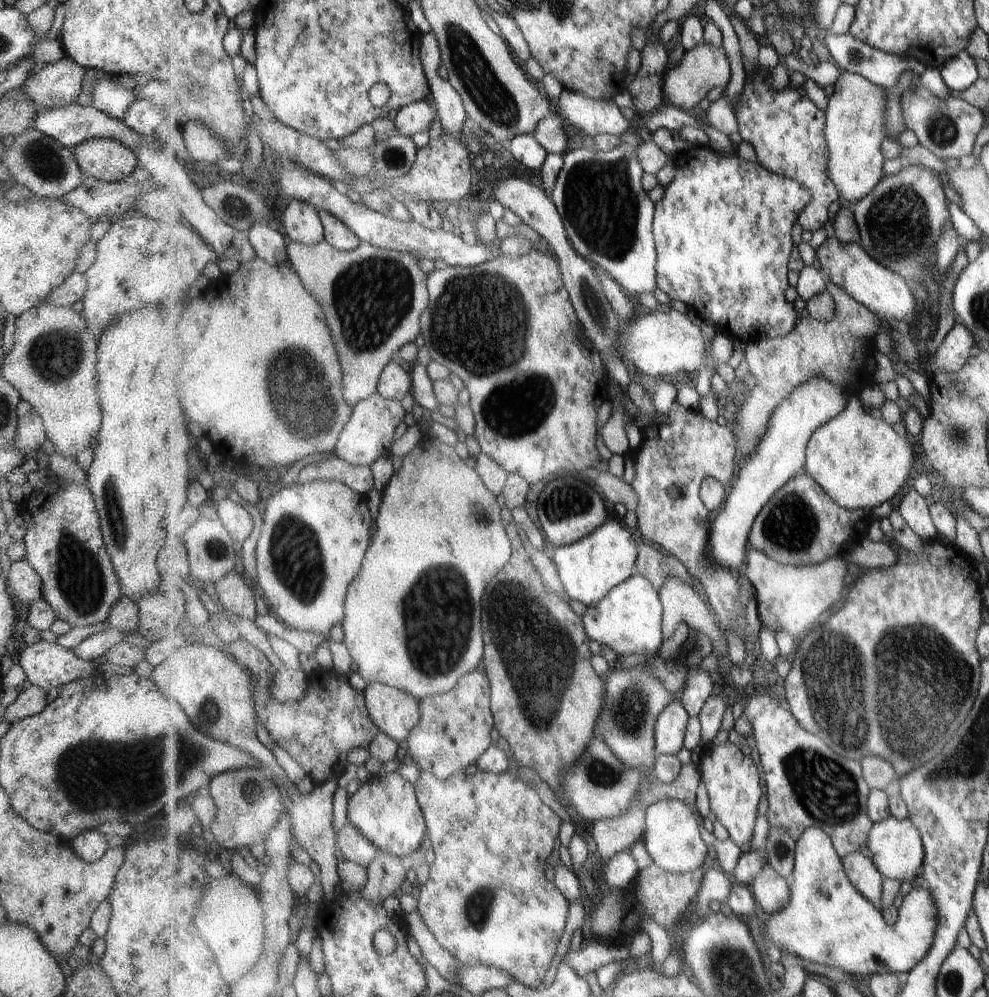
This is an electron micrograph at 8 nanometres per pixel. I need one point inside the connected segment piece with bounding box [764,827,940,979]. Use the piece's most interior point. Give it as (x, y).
(828, 921)

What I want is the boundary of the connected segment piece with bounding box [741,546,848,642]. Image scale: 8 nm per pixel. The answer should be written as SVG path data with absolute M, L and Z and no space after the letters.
M752 546L745 559L741 573L755 589L762 624L775 632L783 628L793 636L794 642L801 642L827 610L843 603L848 592L845 584L848 562L841 556L814 565L784 565Z

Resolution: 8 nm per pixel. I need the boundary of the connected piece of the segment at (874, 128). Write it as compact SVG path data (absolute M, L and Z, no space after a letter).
M843 71L834 84L826 112L825 136L830 150L829 172L842 197L855 204L870 195L885 176L884 140L888 138L888 94L857 73Z

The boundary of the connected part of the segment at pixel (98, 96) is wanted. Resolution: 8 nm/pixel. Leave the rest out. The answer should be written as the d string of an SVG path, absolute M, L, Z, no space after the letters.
M105 75L90 87L90 91L92 101L89 106L117 120L123 118L128 106L136 99L134 90L123 88L112 77Z

